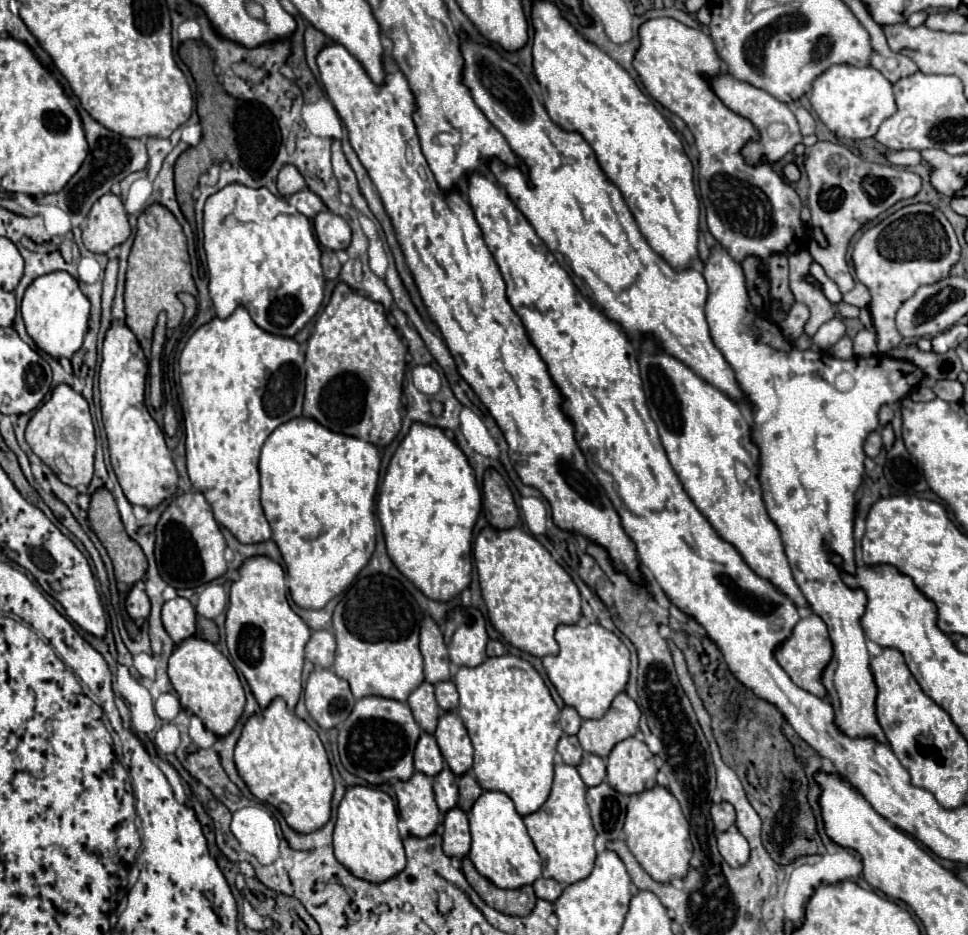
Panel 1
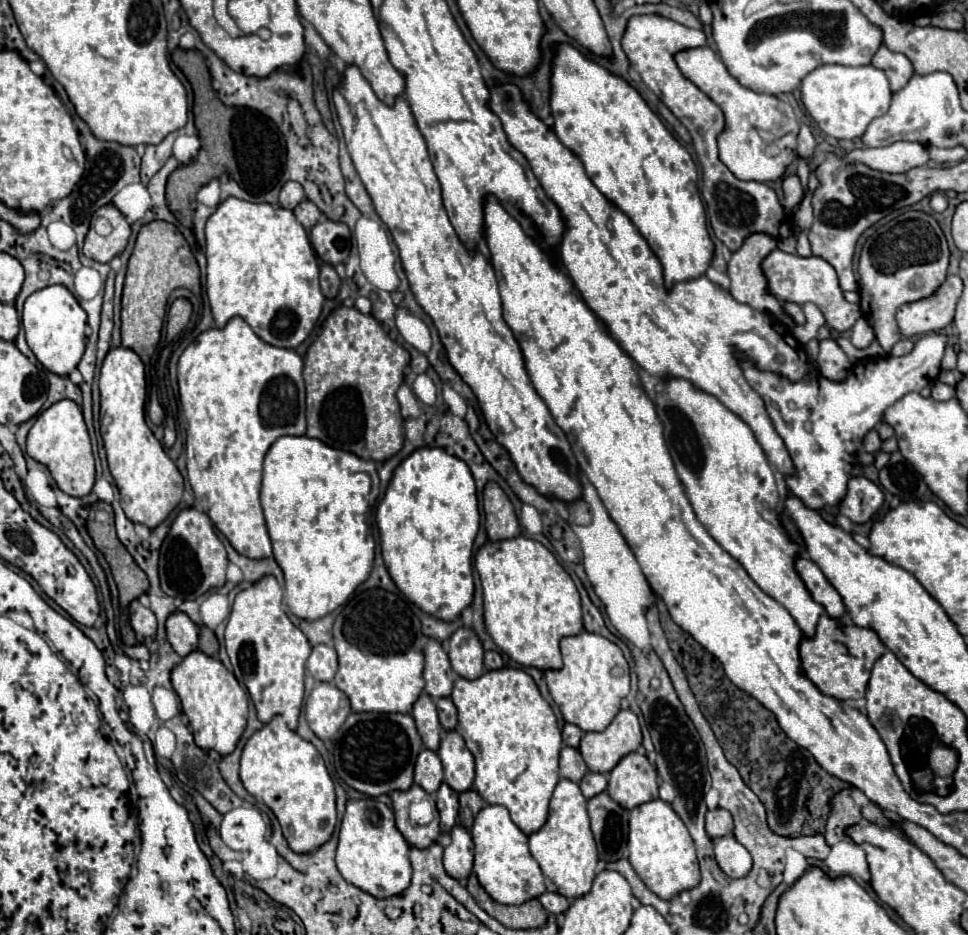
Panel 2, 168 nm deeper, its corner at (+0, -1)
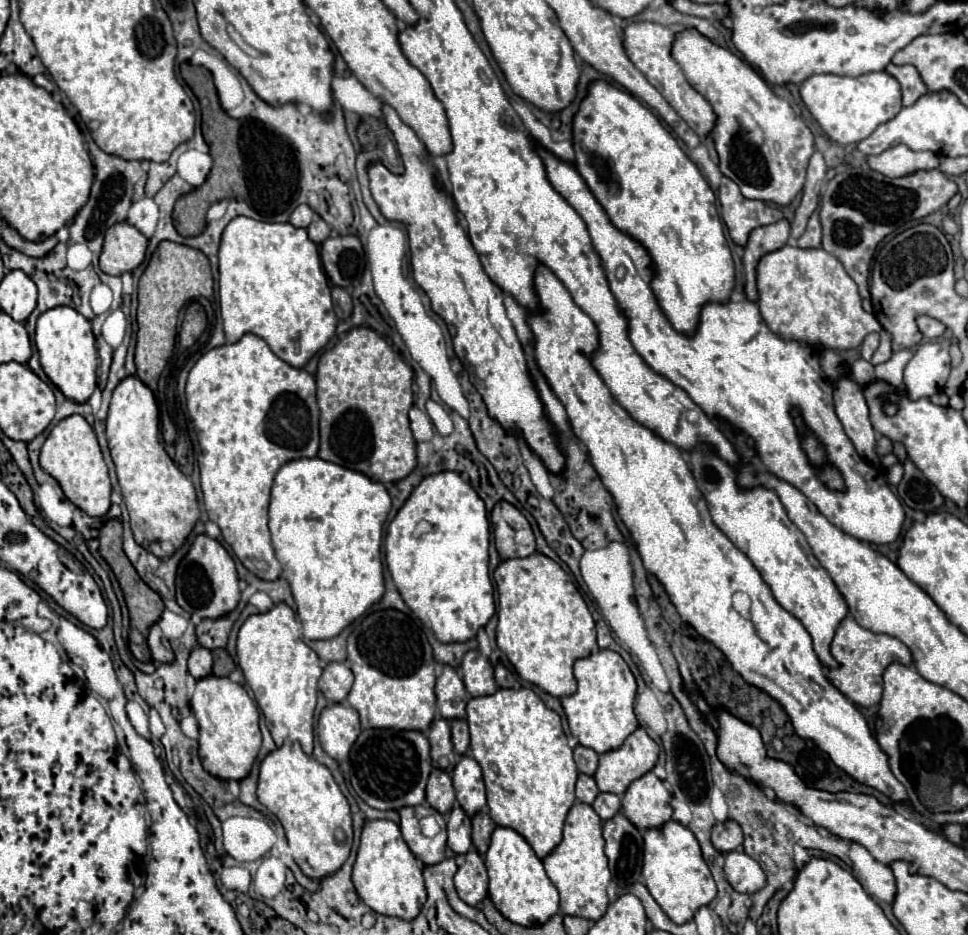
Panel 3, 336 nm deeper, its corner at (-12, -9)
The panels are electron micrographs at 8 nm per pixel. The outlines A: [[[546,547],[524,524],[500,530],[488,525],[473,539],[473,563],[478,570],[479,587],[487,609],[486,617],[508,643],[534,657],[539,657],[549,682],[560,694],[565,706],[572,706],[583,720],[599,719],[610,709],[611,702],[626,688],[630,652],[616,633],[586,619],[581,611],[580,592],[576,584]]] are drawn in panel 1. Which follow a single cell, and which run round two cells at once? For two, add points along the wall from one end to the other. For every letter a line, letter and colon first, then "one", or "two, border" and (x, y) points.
A: two, border (582, 619), (576, 623), (561, 623), (554, 631), (558, 650), (541, 659)

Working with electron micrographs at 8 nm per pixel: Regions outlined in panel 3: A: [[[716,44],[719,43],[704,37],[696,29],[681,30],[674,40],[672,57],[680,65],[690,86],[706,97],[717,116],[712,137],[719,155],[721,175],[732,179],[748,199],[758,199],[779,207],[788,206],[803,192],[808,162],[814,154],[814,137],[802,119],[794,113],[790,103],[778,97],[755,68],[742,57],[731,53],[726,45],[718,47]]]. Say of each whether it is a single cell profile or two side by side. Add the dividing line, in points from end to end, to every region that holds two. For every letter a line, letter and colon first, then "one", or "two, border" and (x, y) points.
A: one

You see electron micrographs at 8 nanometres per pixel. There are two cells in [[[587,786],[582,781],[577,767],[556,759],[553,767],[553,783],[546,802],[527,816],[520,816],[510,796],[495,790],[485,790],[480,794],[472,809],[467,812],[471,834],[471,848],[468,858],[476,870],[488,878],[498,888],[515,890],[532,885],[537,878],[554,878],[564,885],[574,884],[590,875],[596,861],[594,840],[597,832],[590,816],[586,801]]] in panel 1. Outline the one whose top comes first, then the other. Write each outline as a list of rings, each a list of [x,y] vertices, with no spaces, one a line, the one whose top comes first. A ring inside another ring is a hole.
[[[556,759],[553,767],[552,788],[546,802],[538,810],[532,812],[532,814],[523,816],[523,822],[526,825],[528,834],[532,838],[534,847],[542,861],[542,877],[554,878],[554,880],[558,880],[558,882],[562,882],[564,885],[570,885],[578,882],[578,880],[583,880],[594,869],[597,856],[594,840],[597,832],[591,821],[590,807],[587,806],[586,794],[587,786],[582,781],[577,767],[570,766],[570,764]]]
[[[495,790],[480,794],[467,812],[471,834],[468,858],[476,870],[498,888],[515,890],[532,885],[542,877],[542,861],[528,834],[523,817],[518,814],[510,796]]]

